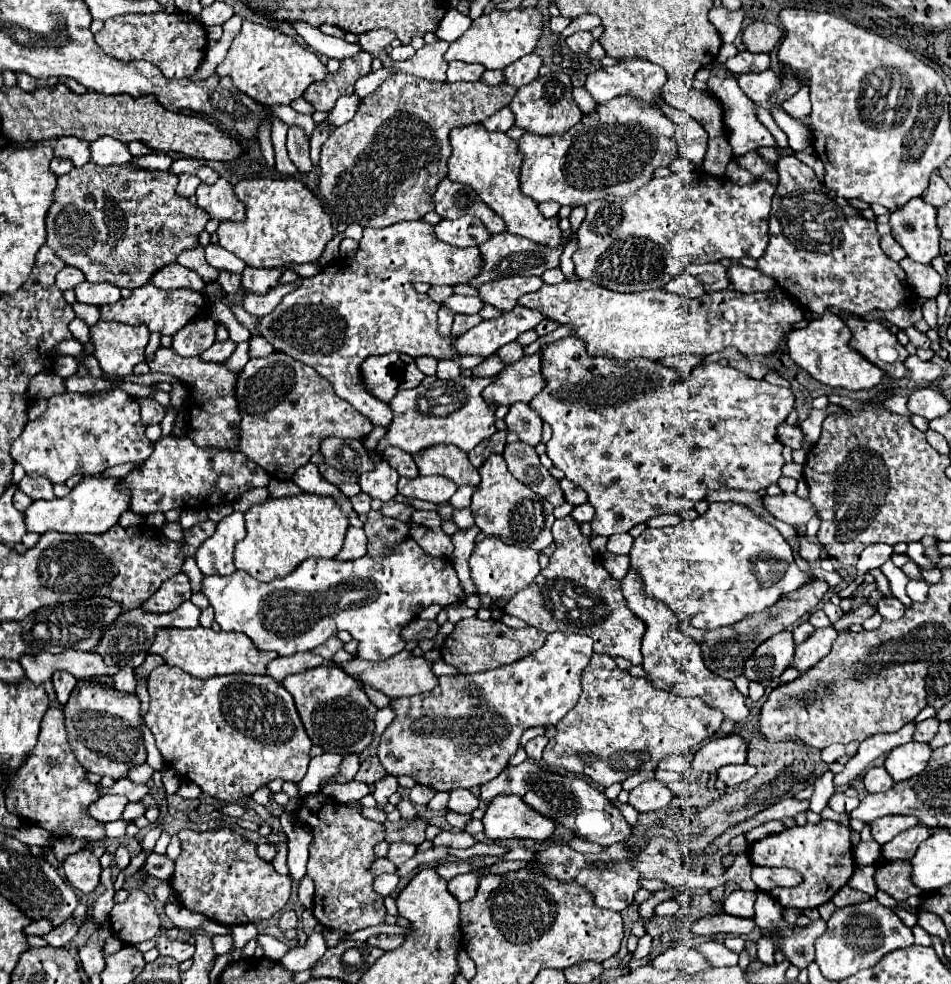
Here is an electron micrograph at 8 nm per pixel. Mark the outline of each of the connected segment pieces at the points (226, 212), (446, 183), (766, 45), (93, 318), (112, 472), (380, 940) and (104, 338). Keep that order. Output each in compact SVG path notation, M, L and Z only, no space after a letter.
M219 177L217 183L213 185L205 185L201 183L197 187L197 205L207 211L207 215L211 219L217 221L239 221L245 215L245 207L241 203L239 207L239 199L233 193L233 185Z
M447 177L437 185L437 191L433 195L433 205L435 213L441 215L443 219L457 219L461 215L473 215L483 221L487 231L493 233L503 233L505 223L499 215L495 215L477 195L469 185L463 183L451 183Z
M755 21L743 31L741 39L743 39L743 45L747 47L747 51L751 51L751 53L769 53L779 43L781 35L783 33L777 25Z
M73 303L73 311L79 319L84 320L89 327L96 324L100 318L99 307L93 305L83 305L83 303Z
M125 463L114 466L102 472L100 475L103 477L123 478L129 474L133 469L136 469L140 464L138 463Z
M371 935L371 937L367 939L369 945L379 947L379 949L383 949L383 951L393 951L393 949L397 949L399 945L403 945L403 941L405 941L405 935Z
M107 321L107 333L91 333L95 359L103 373L115 381L121 381L133 365L145 359L147 341L149 329L145 325L123 325L119 321Z

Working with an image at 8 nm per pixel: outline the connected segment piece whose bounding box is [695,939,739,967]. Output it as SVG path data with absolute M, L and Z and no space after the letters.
M709 939L701 945L697 945L695 949L701 951L701 955L709 961L709 965L713 967L723 967L723 965L737 965L737 959L739 955L729 951L723 943L719 943L717 939Z

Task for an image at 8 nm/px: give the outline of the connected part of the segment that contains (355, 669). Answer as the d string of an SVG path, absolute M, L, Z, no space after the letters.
M401 651L399 655L393 655L393 657L389 657L385 661L379 661L379 663L371 663L371 661L353 657L351 661L345 661L345 663L333 663L331 661L331 665L337 665L337 667L345 669L353 679L357 679L361 683L361 687L371 685L373 689L381 691L387 697L403 697L403 695L411 697L411 695L427 693L437 685L437 677L431 671L431 663L425 661L423 657L413 655L411 651Z

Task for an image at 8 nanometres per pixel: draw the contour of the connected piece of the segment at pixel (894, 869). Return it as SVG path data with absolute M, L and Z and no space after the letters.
M885 861L883 869L877 869L875 883L881 891L889 893L895 901L905 901L911 895L921 895L921 891L911 883L911 865L905 861Z

